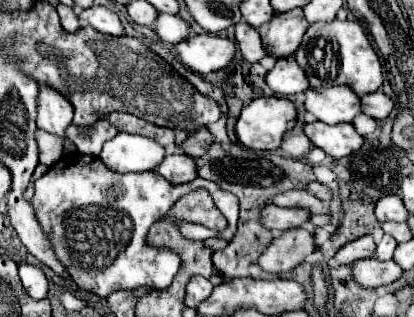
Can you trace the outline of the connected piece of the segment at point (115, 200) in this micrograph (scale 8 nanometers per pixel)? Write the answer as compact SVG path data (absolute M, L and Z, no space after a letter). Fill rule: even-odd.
M80 152L66 154L50 170L34 182L32 208L42 232L50 238L56 258L66 268L70 280L80 288L100 298L114 294L116 290L138 290L142 286L165 289L178 272L180 258L170 250L156 250L146 244L148 228L170 216L172 206L190 190L206 188L212 194L216 208L228 220L224 230L212 230L202 224L186 220L176 222L180 234L190 240L206 240L220 236L230 240L236 234L238 224L238 198L224 192L210 180L190 180L186 184L170 184L156 172L128 172L118 174L108 170L96 156L84 156Z

